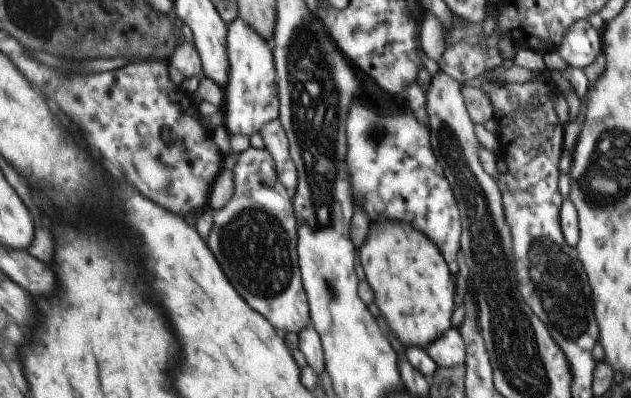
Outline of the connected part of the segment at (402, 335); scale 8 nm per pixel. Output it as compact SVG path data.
M369 223L368 234L359 248L362 267L374 290L374 302L390 329L408 346L427 347L452 327L456 276L449 270L438 247L408 223Z

